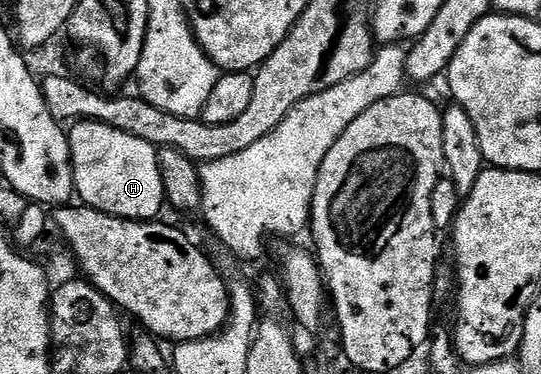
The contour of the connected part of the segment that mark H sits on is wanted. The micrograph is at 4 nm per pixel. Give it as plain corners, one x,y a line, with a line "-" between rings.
83,122
69,127
70,159
74,169
74,193
81,205
112,217
149,222
164,210
166,193
160,180
158,150
148,140
136,140
103,122

